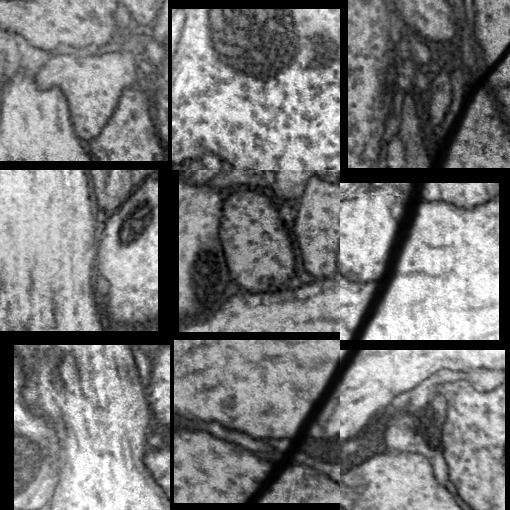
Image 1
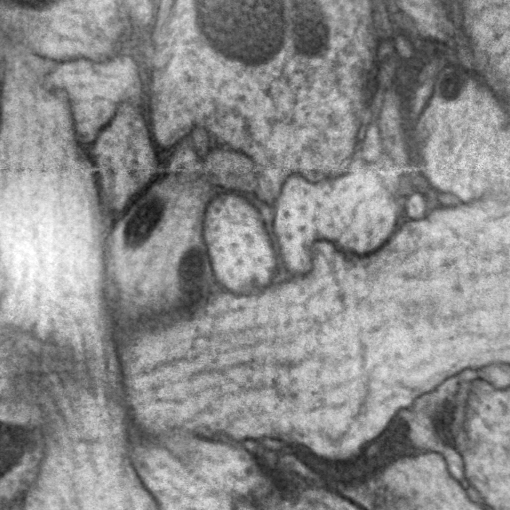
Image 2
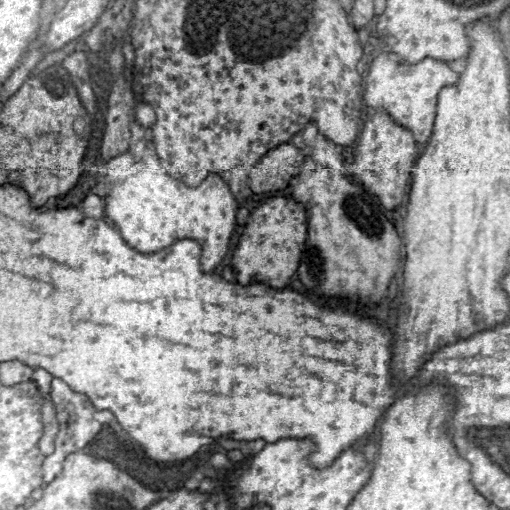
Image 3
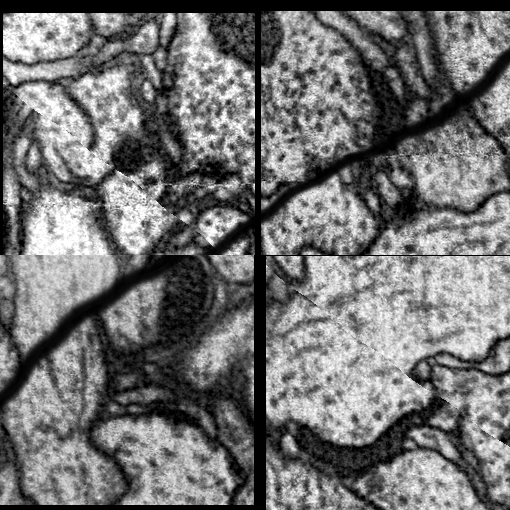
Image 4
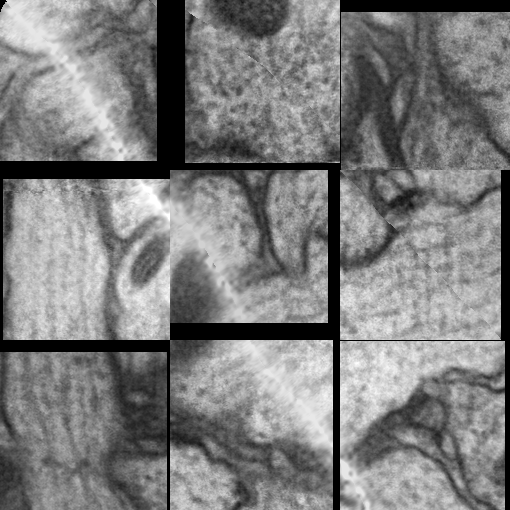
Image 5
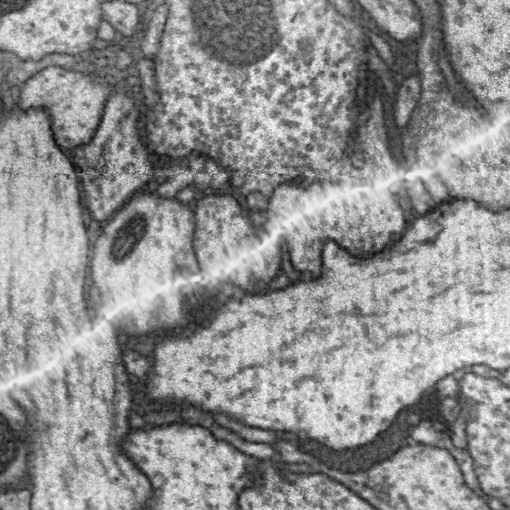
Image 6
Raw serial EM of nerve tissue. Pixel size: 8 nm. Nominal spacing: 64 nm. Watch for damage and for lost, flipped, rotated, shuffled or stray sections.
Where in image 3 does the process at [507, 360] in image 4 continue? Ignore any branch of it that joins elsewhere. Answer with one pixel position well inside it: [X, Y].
[9, 373]

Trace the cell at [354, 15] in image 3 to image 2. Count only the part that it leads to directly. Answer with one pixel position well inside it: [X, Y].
[143, 11]

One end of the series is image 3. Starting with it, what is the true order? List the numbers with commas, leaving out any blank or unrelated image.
3, 2, 1, 6, 5, 4

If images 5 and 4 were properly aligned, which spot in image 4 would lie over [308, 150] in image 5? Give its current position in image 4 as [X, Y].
[291, 169]

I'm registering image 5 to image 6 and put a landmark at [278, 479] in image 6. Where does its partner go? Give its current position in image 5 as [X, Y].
[274, 496]

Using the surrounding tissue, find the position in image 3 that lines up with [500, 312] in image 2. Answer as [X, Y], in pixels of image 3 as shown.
[9, 312]

